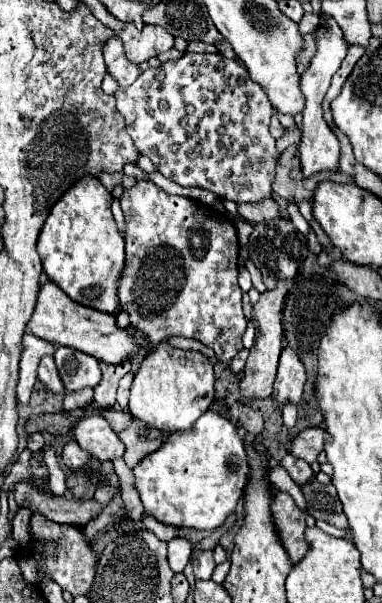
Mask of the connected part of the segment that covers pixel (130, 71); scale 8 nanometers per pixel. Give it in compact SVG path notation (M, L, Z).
M119 37L115 39L109 39L103 47L103 55L105 55L105 63L107 63L107 71L109 75L121 85L121 87L127 87L131 85L141 69L139 65L133 65L125 55L123 55L123 43L119 43Z

